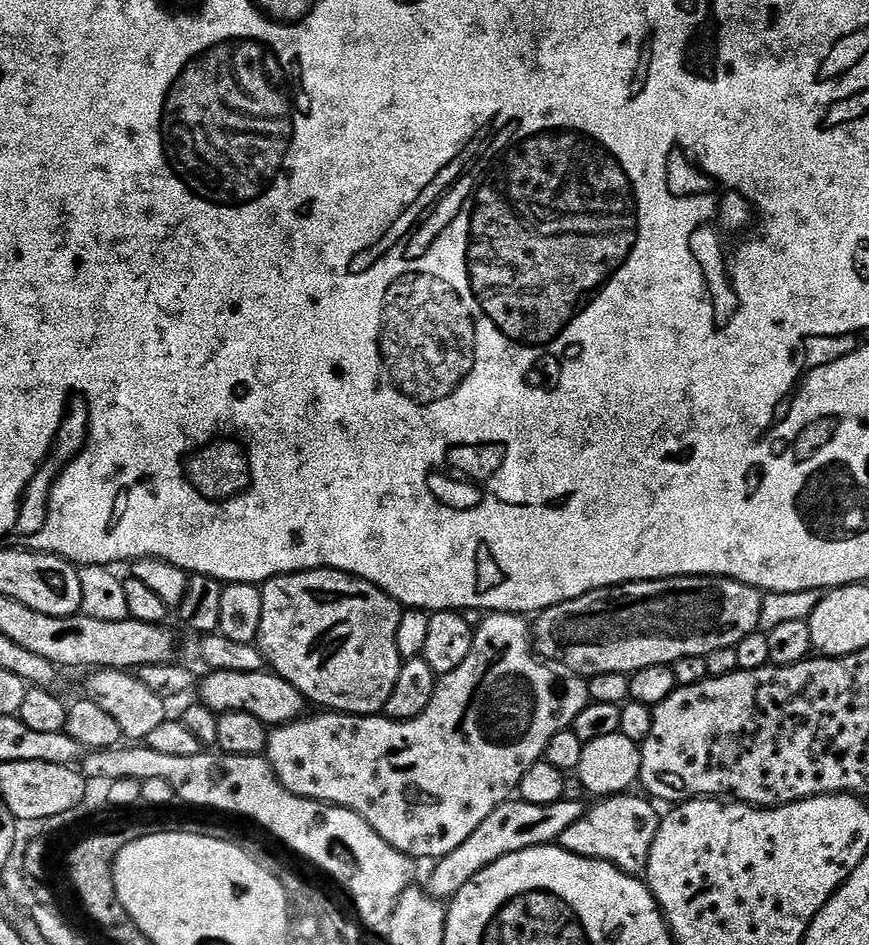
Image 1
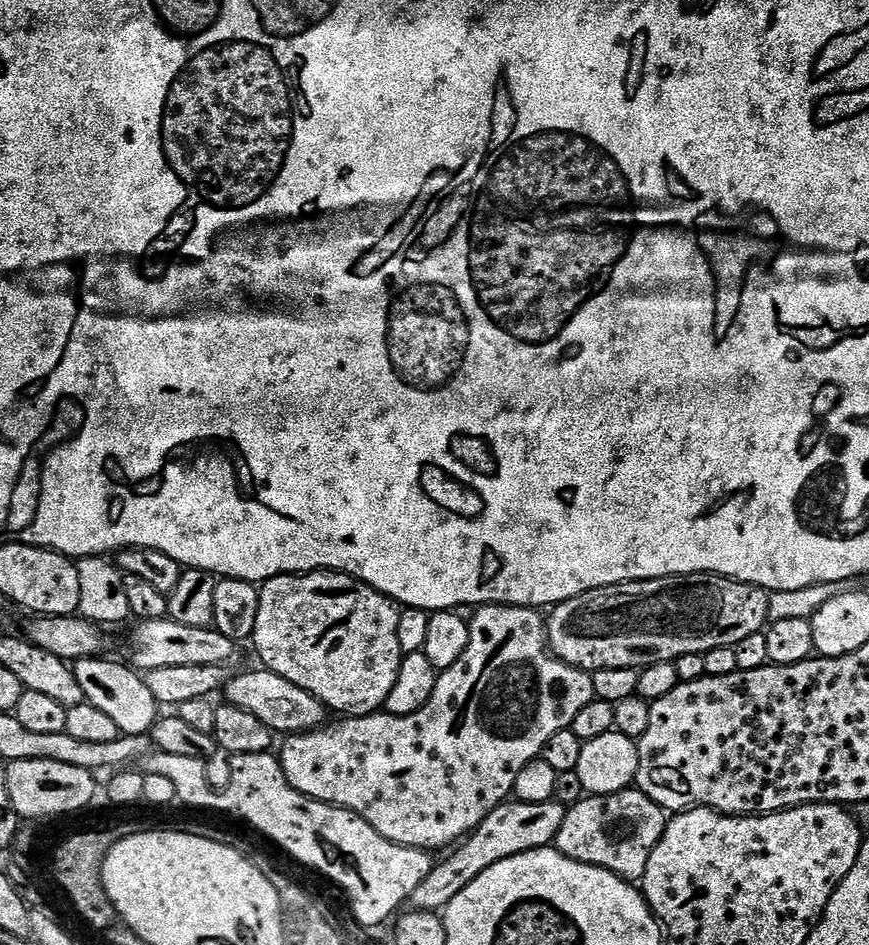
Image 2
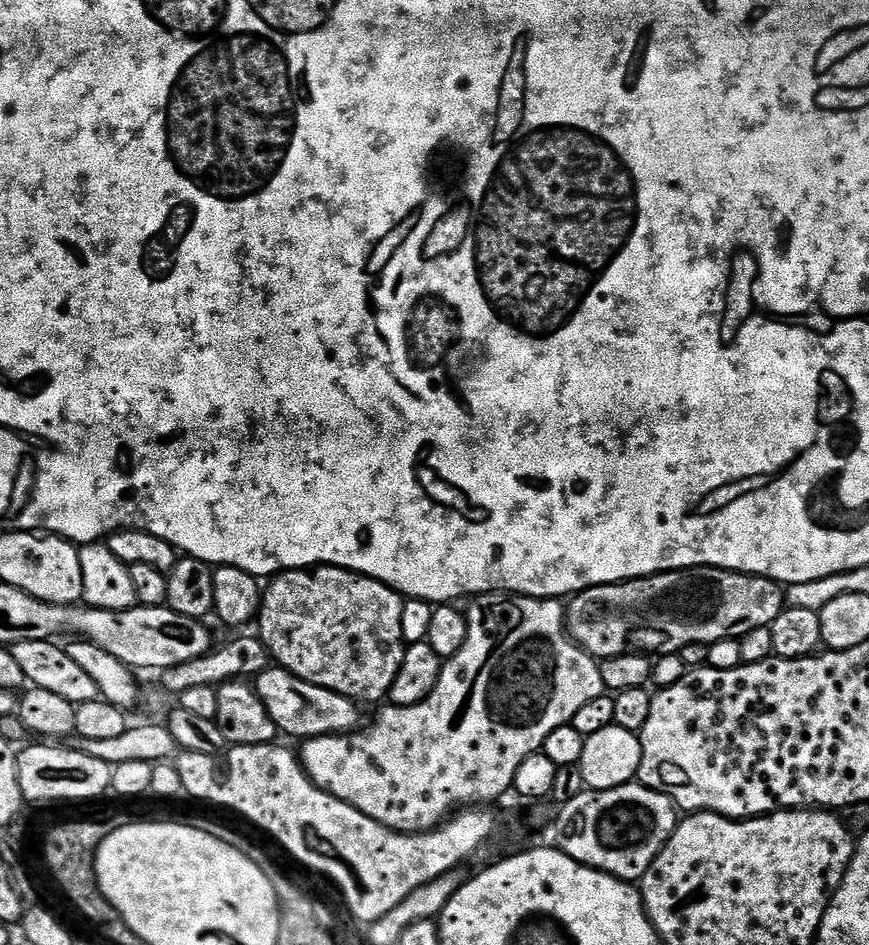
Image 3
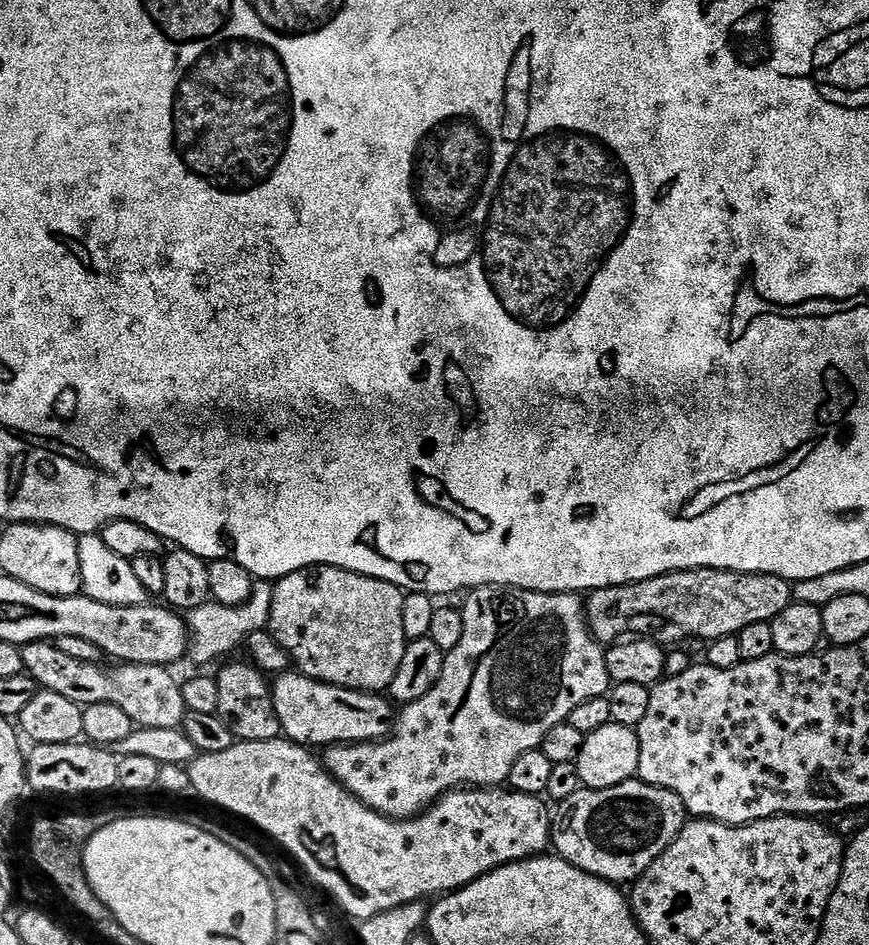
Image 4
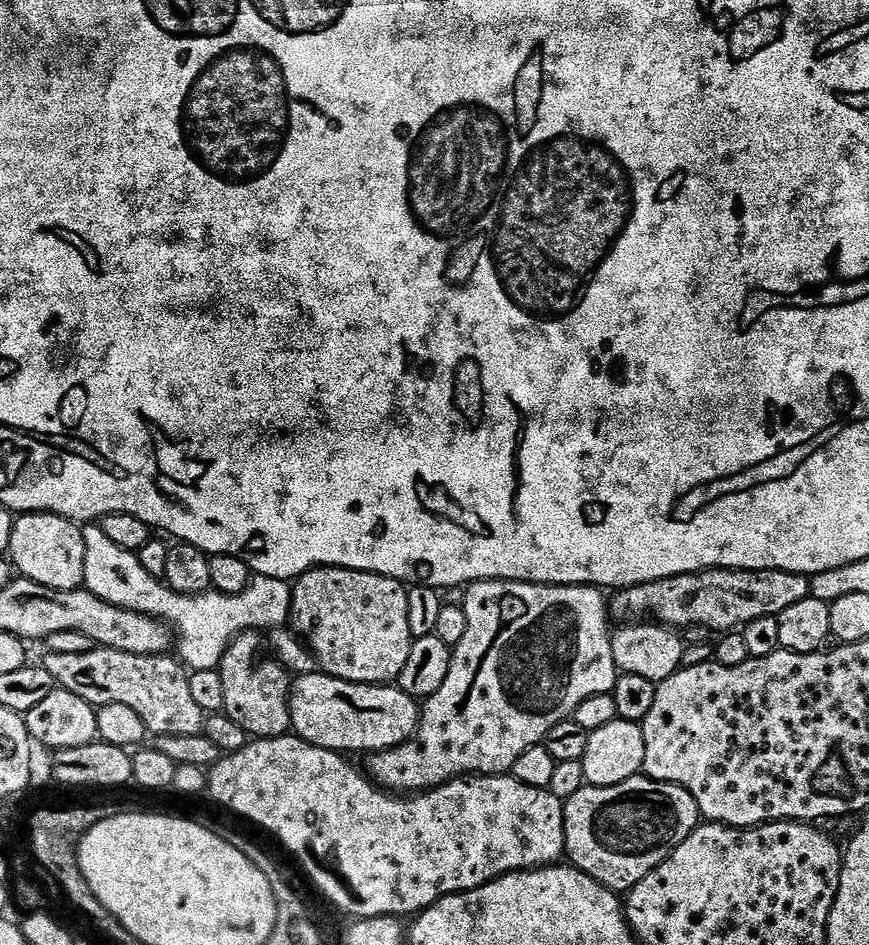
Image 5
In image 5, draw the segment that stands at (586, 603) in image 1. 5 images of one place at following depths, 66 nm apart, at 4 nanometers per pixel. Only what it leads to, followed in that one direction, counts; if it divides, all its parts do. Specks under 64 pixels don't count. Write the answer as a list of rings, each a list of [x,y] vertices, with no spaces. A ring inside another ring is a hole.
[[[705,570],[651,580],[648,584],[634,584],[617,591],[613,595],[616,597],[610,600],[610,616],[613,621],[620,620],[616,622],[647,618],[673,630],[703,628],[709,633],[727,634],[743,629],[745,624],[754,622],[754,618],[780,616],[786,606],[802,602],[809,594],[809,577],[797,572]]]

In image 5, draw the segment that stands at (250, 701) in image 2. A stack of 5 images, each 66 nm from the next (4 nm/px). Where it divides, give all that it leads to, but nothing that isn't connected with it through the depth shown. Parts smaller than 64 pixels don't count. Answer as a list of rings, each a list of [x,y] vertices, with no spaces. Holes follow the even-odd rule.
[[[319,670],[295,677],[288,694],[291,731],[319,748],[341,754],[384,752],[406,743],[420,724],[421,705],[400,688],[386,684],[355,684]]]

